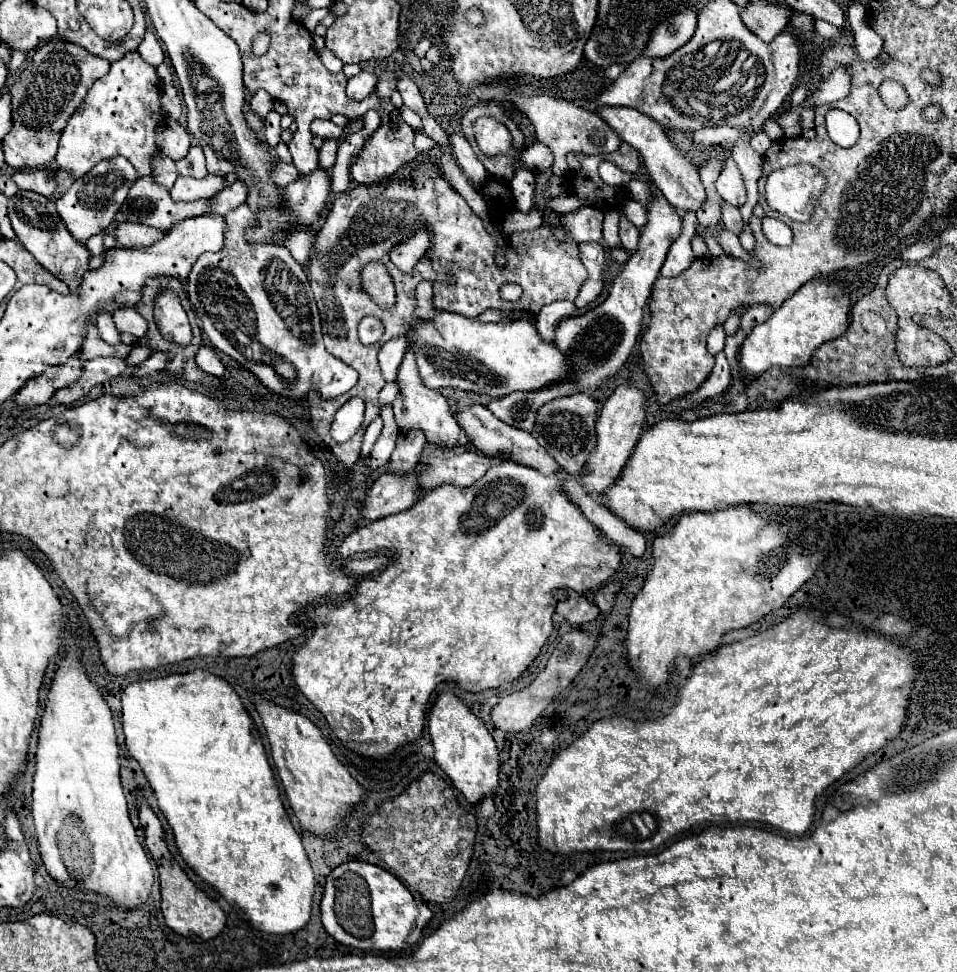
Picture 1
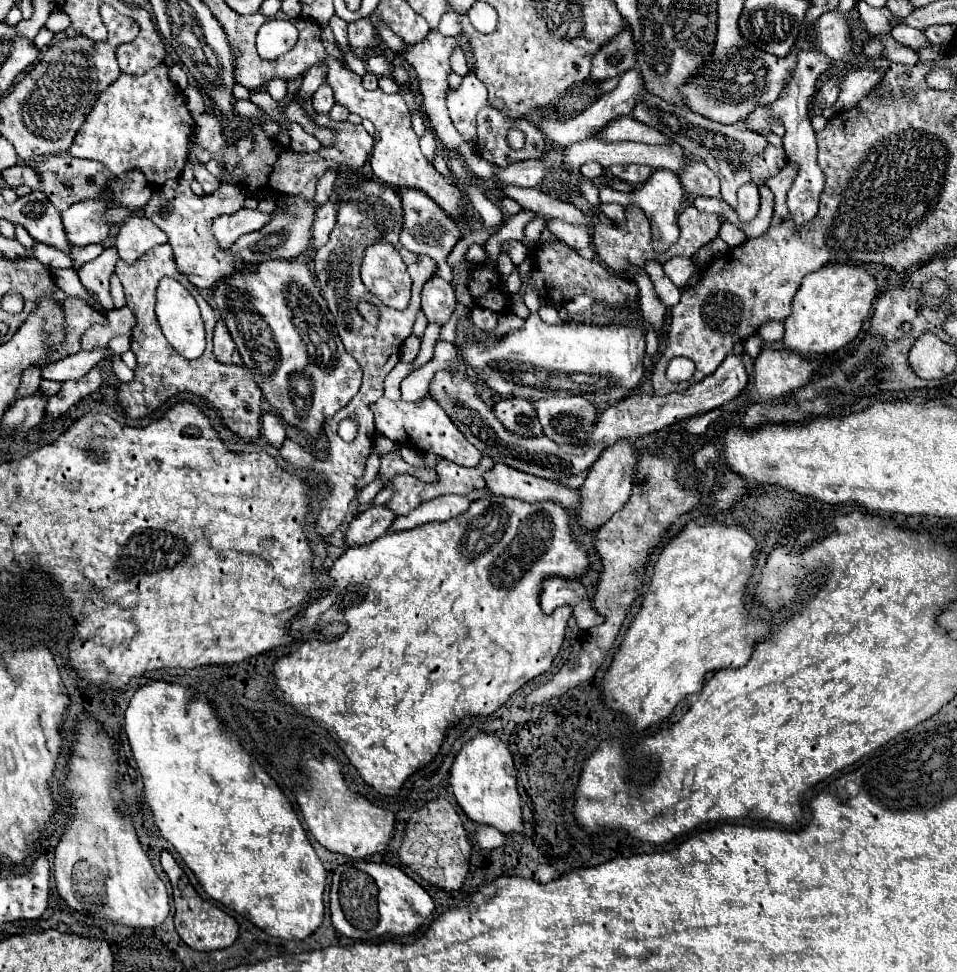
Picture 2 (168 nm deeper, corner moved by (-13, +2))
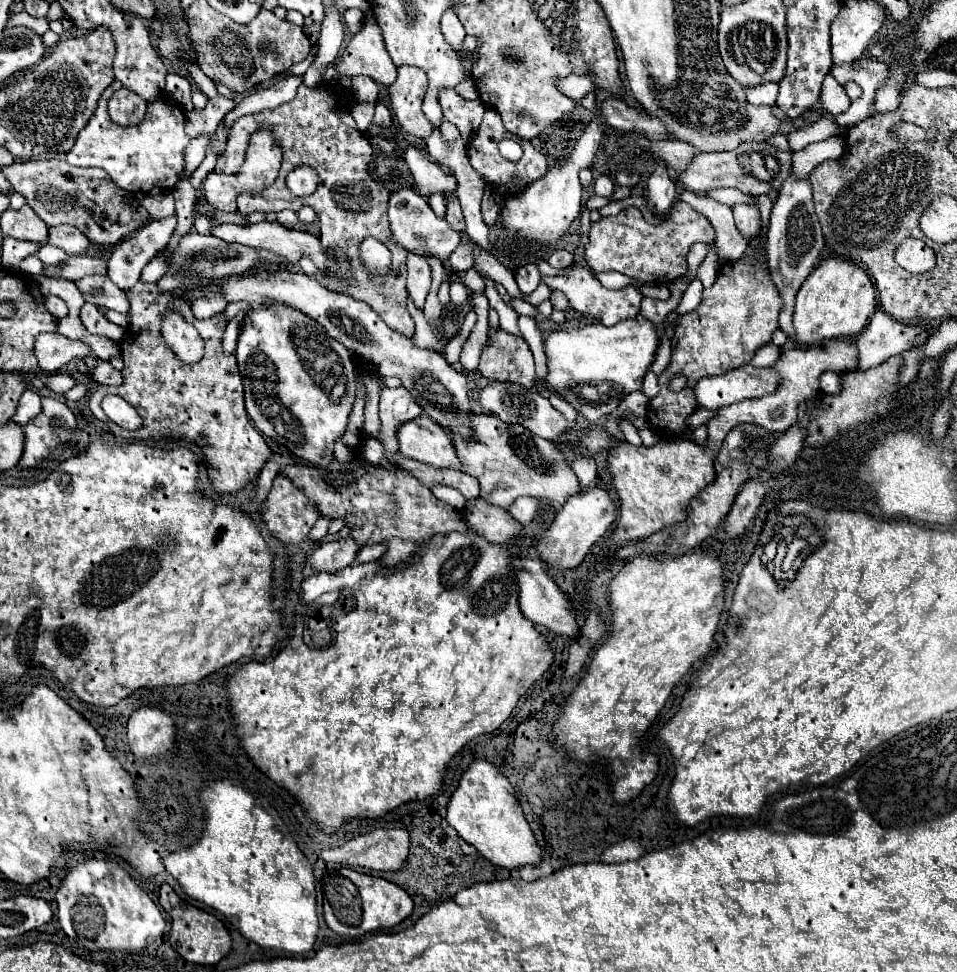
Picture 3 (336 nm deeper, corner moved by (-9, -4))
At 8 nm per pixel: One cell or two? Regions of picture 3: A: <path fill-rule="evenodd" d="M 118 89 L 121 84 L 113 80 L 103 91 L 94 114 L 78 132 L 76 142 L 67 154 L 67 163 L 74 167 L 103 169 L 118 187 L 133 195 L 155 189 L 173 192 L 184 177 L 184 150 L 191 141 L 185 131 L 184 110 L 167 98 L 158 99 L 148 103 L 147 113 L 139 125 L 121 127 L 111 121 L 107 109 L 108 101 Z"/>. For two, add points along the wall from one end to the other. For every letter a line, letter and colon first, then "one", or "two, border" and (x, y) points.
A: one

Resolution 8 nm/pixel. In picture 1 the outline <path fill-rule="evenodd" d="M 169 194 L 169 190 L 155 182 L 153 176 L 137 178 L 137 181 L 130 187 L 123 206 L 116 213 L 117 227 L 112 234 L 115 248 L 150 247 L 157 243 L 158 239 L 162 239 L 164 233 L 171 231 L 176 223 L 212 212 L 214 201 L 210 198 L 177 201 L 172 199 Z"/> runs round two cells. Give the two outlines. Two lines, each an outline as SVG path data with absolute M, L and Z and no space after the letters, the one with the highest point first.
M145 176L145 178L137 178L137 181L130 187L127 199L123 202L123 206L116 213L115 220L117 222L130 221L133 223L141 223L148 227L154 227L162 234L171 231L172 227L193 217L210 214L214 201L210 198L201 198L193 201L177 201L171 198L169 190L162 184L155 182L153 176Z
M130 221L117 222L113 231L115 248L150 247L162 239L162 231L141 223Z

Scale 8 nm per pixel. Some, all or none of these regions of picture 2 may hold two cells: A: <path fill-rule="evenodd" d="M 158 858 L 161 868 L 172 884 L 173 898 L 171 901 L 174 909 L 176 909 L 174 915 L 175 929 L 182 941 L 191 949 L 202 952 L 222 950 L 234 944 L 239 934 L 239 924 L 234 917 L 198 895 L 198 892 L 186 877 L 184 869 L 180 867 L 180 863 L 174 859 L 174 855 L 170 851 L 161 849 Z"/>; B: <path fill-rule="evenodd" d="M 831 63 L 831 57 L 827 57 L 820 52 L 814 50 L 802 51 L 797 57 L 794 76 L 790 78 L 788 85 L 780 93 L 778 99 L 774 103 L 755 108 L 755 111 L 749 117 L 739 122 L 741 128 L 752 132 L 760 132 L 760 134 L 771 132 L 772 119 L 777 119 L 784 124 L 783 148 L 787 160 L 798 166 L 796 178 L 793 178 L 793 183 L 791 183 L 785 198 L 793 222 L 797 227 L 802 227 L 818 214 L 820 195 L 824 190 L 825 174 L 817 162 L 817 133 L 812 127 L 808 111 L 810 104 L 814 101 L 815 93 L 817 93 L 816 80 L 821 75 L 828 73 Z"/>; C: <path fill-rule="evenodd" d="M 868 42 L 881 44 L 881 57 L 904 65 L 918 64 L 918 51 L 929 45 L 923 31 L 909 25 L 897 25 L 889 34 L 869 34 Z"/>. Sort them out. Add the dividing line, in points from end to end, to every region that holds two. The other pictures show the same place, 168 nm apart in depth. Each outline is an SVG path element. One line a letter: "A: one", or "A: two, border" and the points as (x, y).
A: one
B: one
C: two, border (891, 33), (895, 40), (917, 51)

